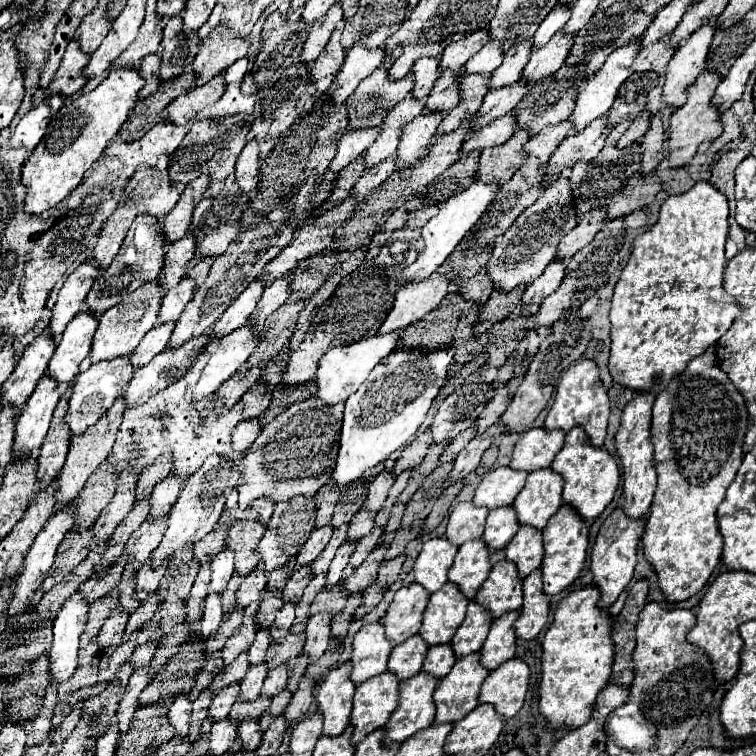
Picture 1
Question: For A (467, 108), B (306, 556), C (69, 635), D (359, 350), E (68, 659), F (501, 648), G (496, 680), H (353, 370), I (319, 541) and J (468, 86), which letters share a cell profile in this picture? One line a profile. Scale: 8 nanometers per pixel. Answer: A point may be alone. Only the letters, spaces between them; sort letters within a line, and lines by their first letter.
A J
B I
C E
D H
F
G

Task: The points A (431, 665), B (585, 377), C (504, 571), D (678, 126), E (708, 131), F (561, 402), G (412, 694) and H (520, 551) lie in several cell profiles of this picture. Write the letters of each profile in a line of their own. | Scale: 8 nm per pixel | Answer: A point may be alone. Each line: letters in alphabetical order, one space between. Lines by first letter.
A
B F
C
D E
G
H

